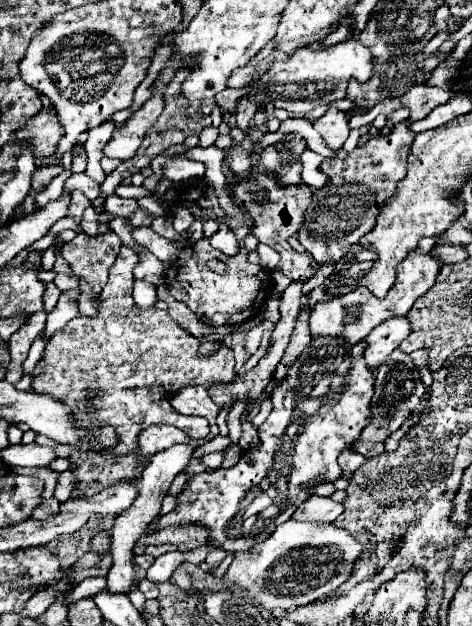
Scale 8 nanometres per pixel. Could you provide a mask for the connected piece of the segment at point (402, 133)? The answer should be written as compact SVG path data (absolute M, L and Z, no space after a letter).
M401 121L397 131L389 137L373 137L365 145L359 145L345 159L327 159L321 163L321 171L329 177L327 189L315 189L311 205L305 213L303 225L299 229L299 243L319 265L333 265L349 247L355 245L367 231L373 229L375 217L381 205L397 191L397 183L407 173L407 145L415 133L407 131L409 121Z

